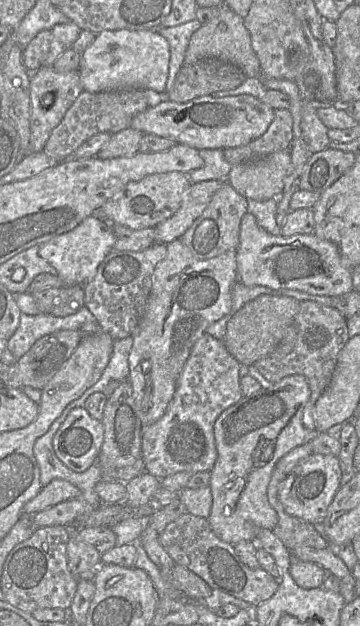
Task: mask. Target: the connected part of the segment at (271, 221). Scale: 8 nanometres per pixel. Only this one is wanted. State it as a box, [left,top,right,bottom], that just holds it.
[247,182,298,235]

